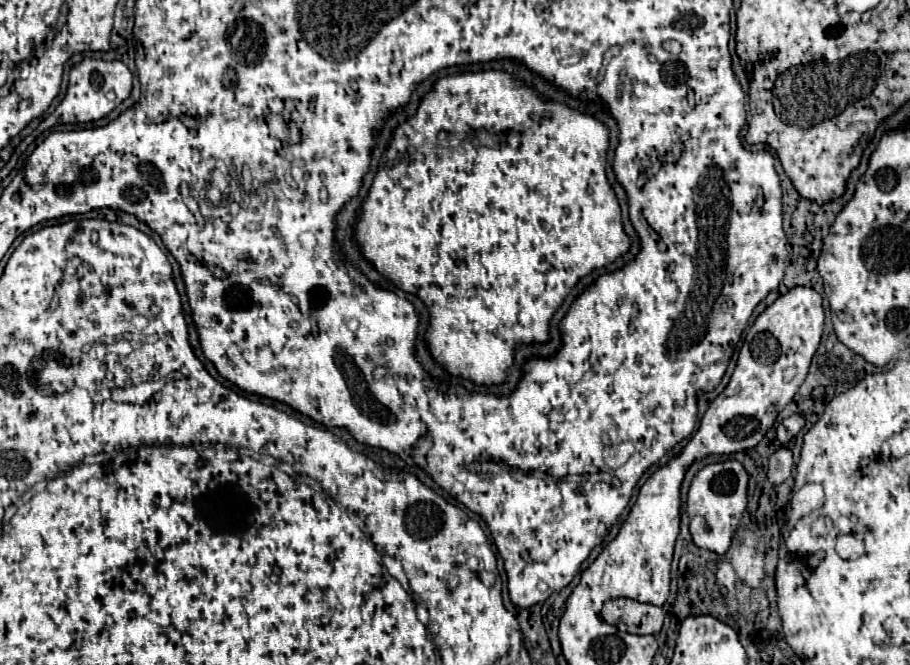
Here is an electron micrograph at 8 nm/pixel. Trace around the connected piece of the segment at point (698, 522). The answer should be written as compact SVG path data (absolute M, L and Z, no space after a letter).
M729 459L725 463L711 463L705 465L693 479L689 489L689 531L693 537L693 543L697 547L715 551L723 555L729 549L731 537L737 531L737 525L741 521L741 515L747 507L747 471L743 465L735 459Z

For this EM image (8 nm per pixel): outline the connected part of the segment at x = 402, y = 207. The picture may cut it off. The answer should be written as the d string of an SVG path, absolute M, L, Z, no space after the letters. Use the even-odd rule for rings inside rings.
M479 71L451 75L435 83L435 87L423 97L417 115L411 121L399 125L393 133L389 149L383 153L381 171L369 189L367 199L361 205L361 217L357 223L357 243L363 255L375 265L375 269L391 279L399 289L415 293L427 299L431 323L427 329L427 343L431 355L451 373L465 377L479 385L503 383L507 369L513 363L515 345L519 343L543 343L547 341L547 325L551 315L575 287L575 283L589 271L613 263L629 249L629 239L623 233L621 209L617 197L605 177L605 155L609 147L609 129L595 117L577 113L567 105L543 101L533 89L521 85L517 79L503 71ZM505 133L519 133L519 145L511 147Z

